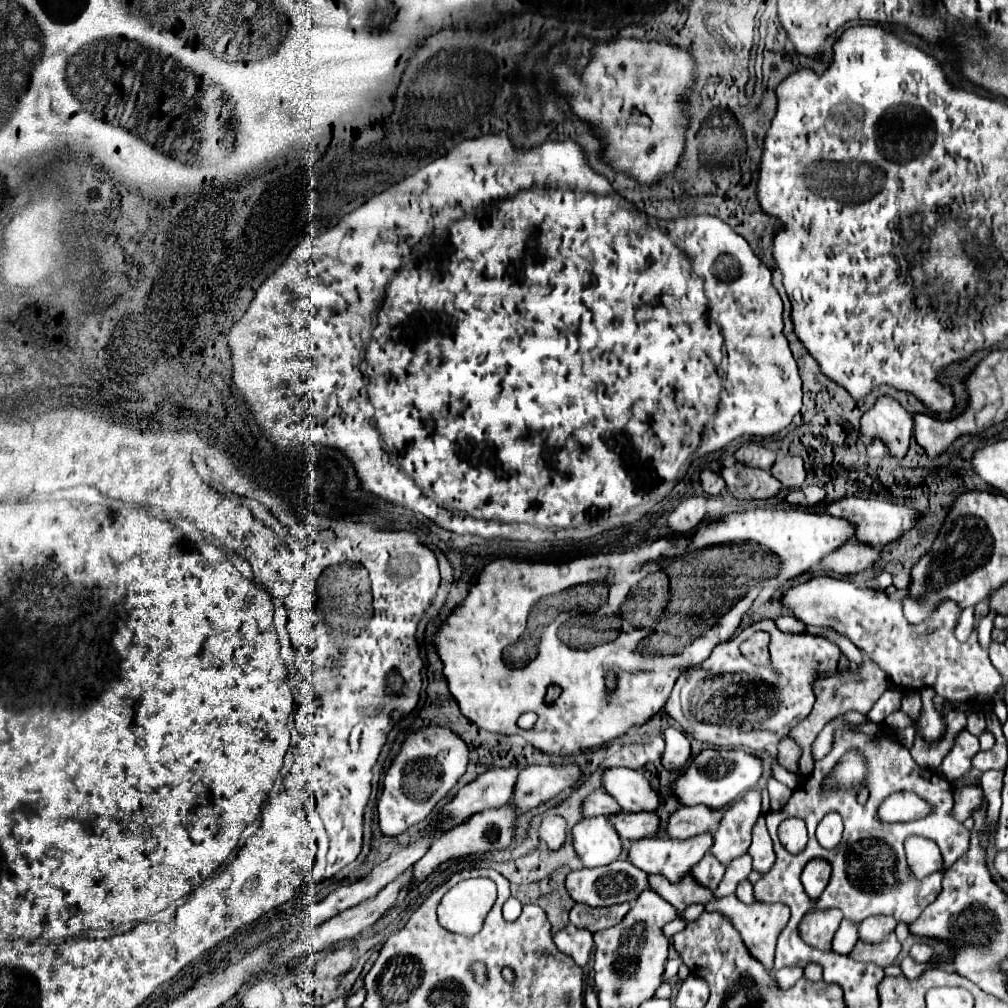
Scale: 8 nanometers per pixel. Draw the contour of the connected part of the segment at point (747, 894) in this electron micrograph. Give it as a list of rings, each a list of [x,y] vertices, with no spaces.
[[[743,880],[743,882],[737,886],[735,896],[737,896],[741,902],[745,902],[745,904],[755,902],[755,900],[753,900],[753,886],[751,886],[751,882],[749,882],[749,880]]]

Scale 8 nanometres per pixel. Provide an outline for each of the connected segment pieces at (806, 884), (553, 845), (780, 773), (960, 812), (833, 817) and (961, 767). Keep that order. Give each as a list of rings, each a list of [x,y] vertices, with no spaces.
[[[815,858],[805,866],[805,870],[801,874],[801,882],[811,900],[819,900],[821,892],[825,890],[827,882],[829,882],[829,876],[831,876],[831,866],[827,860]]]
[[[547,816],[541,824],[539,824],[539,840],[545,842],[545,846],[549,850],[557,850],[565,840],[567,840],[567,828],[565,828],[565,820],[559,816]]]
[[[774,765],[772,768],[773,777],[781,783],[788,785],[791,789],[797,787],[801,781],[801,778],[780,765]]]
[[[963,788],[963,790],[955,790],[955,808],[953,814],[959,822],[967,820],[971,816],[971,812],[981,804],[983,792],[981,788]]]
[[[829,812],[819,822],[816,829],[816,837],[819,844],[826,849],[833,849],[841,842],[843,822],[840,814]]]
[[[963,730],[955,740],[953,750],[943,758],[937,772],[945,776],[945,780],[955,780],[955,778],[961,780],[973,768],[971,760],[977,752],[979,752],[979,738]]]

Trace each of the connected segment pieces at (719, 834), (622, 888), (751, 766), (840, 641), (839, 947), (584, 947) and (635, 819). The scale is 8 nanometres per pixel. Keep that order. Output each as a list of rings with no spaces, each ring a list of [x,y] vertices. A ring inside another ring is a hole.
[[[749,790],[741,800],[731,804],[713,834],[711,852],[721,862],[731,862],[737,856],[747,854],[751,844],[751,828],[761,812],[761,794],[757,790]]]
[[[615,860],[613,864],[599,866],[599,868],[581,868],[571,872],[565,880],[565,888],[575,902],[589,904],[589,906],[613,906],[621,902],[633,902],[637,896],[647,888],[647,874],[633,868],[627,860]]]
[[[705,748],[687,766],[687,772],[677,776],[671,782],[671,792],[679,804],[697,806],[703,804],[707,808],[719,810],[735,802],[741,794],[745,794],[751,786],[761,778],[763,766],[757,756],[751,756],[743,750],[723,750],[723,748]]]
[[[824,631],[820,633],[819,636],[835,643],[850,661],[857,662],[857,664],[861,662],[859,649],[847,637],[840,635],[835,631]]]
[[[841,920],[841,926],[839,926],[839,930],[835,932],[835,938],[833,938],[833,950],[837,954],[849,954],[855,946],[857,938],[859,938],[857,930],[859,930],[859,926],[853,924],[851,920]]]
[[[569,922],[565,928],[561,928],[553,936],[553,942],[561,952],[569,954],[581,968],[587,966],[591,950],[593,950],[593,938],[587,930],[579,930]]]
[[[619,812],[611,816],[613,826],[617,828],[617,834],[627,842],[627,840],[639,840],[643,836],[655,836],[659,830],[659,818],[653,812],[639,812],[639,814],[629,814],[629,812]]]

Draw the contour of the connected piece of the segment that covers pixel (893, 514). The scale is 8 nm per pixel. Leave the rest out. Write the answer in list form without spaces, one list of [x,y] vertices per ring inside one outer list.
[[[841,498],[833,502],[825,502],[821,512],[829,512],[831,516],[845,516],[845,520],[853,520],[853,524],[857,524],[855,538],[867,546],[881,546],[891,540],[897,540],[921,516],[913,508],[905,508],[905,506],[897,506],[897,504],[881,502],[881,500],[863,500],[863,498]]]

